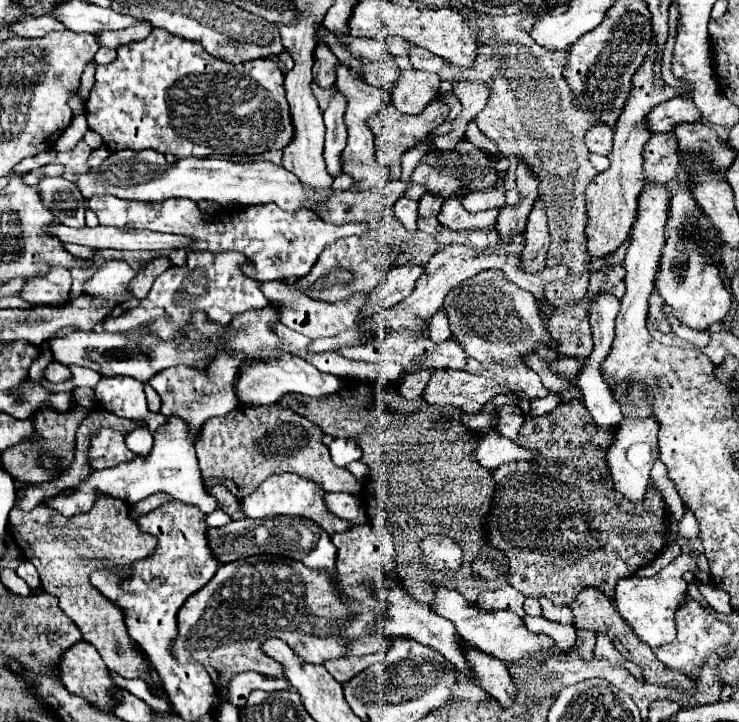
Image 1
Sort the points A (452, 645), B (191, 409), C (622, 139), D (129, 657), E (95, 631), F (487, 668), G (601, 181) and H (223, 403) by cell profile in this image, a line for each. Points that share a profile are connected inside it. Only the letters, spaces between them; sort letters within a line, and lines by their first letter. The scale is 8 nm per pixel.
A
B H
C G
D E
F

